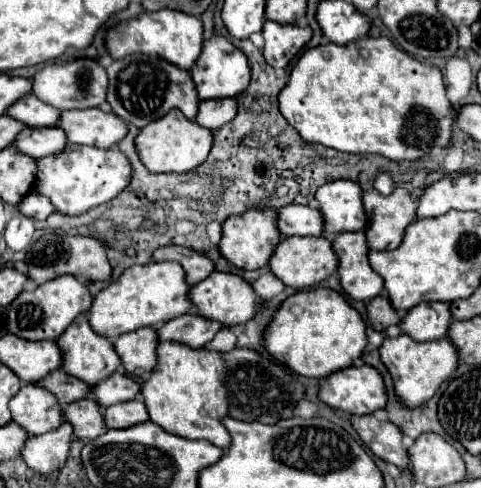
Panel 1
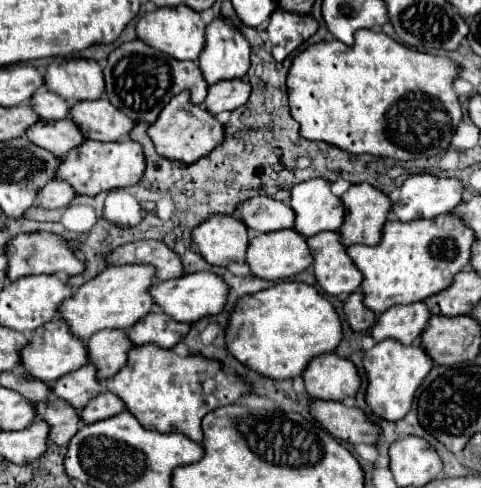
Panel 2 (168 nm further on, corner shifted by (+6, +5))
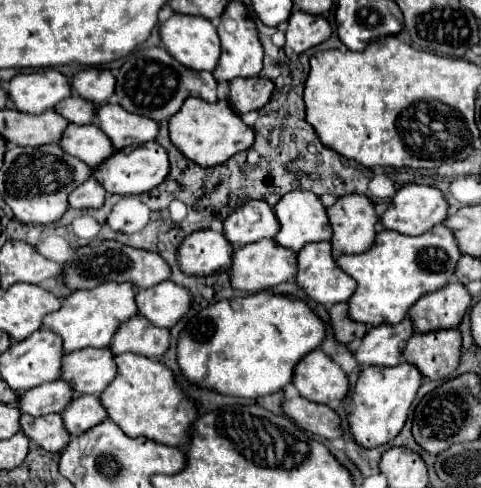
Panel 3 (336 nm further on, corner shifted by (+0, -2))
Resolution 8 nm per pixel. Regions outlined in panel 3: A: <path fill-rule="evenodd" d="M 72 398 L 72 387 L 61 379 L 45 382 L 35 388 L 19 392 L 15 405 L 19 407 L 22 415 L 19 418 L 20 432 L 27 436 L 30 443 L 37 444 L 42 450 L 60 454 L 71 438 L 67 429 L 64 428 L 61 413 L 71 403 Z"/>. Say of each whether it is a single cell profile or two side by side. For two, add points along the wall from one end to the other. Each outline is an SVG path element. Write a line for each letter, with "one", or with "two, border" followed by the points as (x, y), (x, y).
A: two, border (60, 413), (54, 412), (35, 416), (22, 415)

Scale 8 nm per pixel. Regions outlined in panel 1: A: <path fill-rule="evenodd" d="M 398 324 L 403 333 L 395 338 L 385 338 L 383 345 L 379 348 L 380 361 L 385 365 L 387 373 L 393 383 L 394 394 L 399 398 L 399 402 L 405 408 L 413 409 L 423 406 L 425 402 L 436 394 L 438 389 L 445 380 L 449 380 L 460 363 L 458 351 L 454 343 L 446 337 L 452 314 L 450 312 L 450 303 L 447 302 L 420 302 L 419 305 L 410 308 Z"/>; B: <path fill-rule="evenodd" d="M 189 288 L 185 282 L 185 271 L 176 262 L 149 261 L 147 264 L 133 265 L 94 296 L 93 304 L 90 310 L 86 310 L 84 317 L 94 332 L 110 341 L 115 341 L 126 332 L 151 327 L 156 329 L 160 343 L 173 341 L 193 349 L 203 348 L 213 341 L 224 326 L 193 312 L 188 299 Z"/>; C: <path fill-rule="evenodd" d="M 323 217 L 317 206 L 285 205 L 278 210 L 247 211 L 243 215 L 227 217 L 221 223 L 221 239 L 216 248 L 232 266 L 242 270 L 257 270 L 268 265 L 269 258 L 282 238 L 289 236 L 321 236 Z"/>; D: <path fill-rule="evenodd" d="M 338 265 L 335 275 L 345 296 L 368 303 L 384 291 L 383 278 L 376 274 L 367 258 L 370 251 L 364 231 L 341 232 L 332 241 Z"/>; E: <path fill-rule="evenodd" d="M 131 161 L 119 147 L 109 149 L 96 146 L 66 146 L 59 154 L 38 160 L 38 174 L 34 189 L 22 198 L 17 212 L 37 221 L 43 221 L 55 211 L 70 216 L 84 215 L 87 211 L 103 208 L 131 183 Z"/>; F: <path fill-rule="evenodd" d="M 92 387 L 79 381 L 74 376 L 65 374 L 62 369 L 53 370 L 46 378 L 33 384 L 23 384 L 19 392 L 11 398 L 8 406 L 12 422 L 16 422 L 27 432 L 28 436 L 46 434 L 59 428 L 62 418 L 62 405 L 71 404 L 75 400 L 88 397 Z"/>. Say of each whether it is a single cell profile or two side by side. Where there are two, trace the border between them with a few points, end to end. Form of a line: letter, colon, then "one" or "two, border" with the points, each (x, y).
A: two, border (403, 333), (406, 333), (414, 341), (426, 341), (445, 337)
B: two, border (192, 312), (176, 315), (156, 329)
C: two, border (276, 211), (276, 227), (282, 237)
D: one
E: two, border (33, 189), (42, 193), (56, 210)
F: two, border (34, 384), (44, 387), (61, 405)

